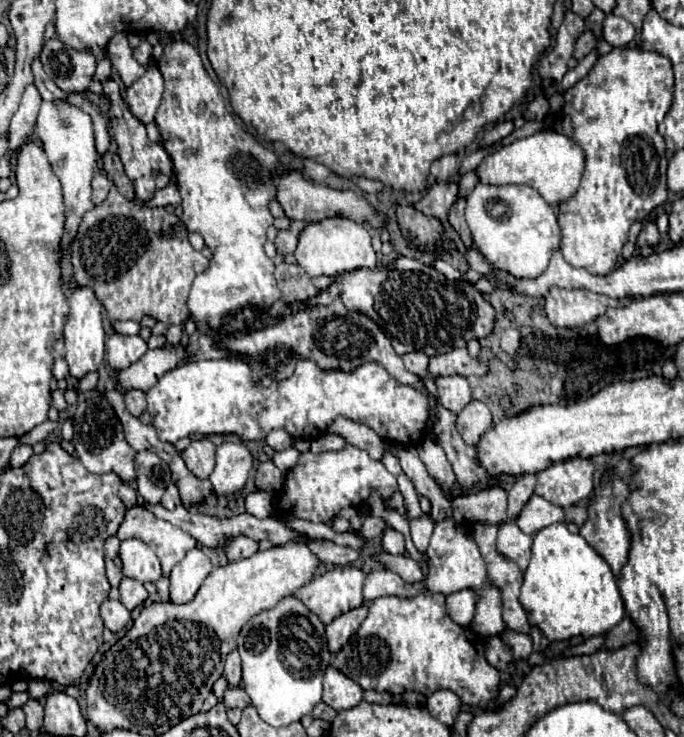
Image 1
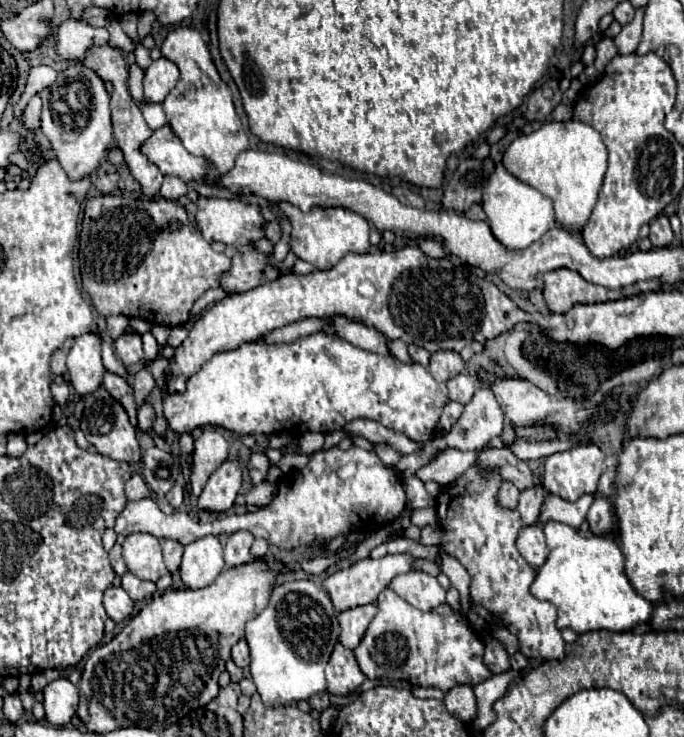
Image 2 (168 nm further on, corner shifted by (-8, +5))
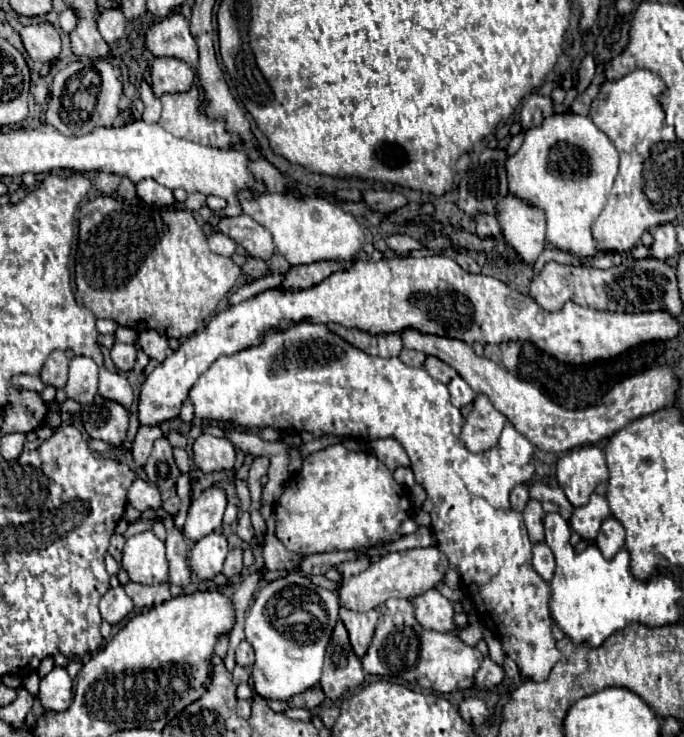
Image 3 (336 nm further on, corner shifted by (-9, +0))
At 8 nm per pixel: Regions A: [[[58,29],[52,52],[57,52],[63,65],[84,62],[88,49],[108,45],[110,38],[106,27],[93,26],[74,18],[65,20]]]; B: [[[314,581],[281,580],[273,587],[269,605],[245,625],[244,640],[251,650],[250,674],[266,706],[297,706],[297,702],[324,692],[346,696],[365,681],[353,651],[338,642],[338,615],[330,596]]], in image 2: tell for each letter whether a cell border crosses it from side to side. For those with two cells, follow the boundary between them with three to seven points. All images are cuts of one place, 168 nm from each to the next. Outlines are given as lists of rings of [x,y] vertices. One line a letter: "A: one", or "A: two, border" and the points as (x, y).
A: one
B: two, border (337, 641), (331, 649), (330, 657), (324, 668), (326, 689), (328, 691)

